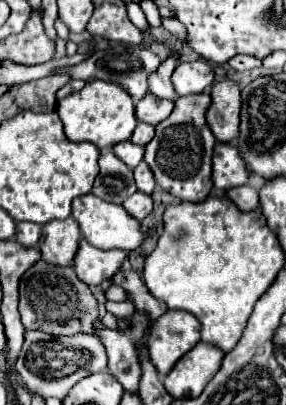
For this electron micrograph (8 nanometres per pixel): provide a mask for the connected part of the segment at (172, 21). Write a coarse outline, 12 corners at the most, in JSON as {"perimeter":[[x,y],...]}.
{"perimeter":[[163,18],[163,28],[187,44],[187,28],[177,18]]}

